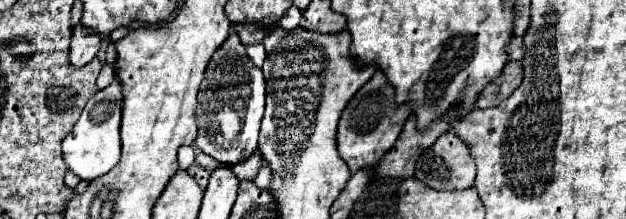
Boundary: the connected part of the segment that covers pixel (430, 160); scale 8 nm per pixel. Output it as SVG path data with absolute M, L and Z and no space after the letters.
M452 132L442 134L422 158L414 178L422 180L434 190L464 190L474 184L476 166L470 158L468 146Z

